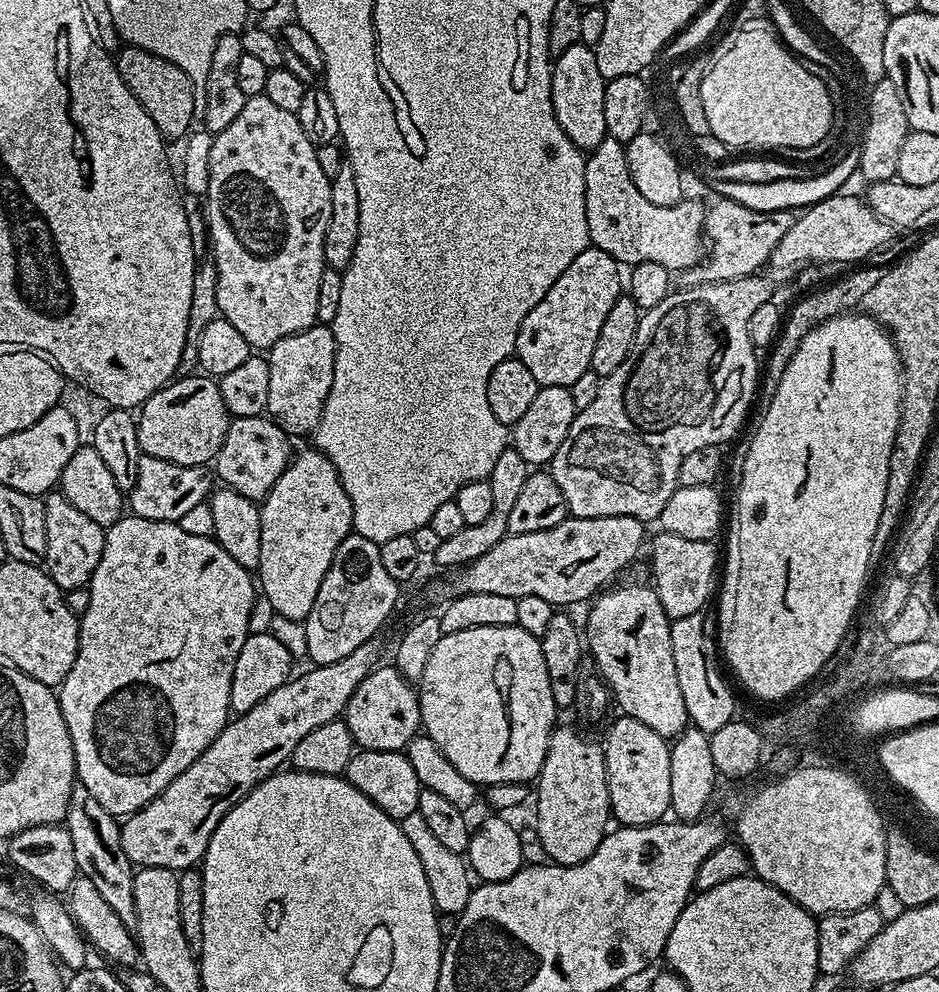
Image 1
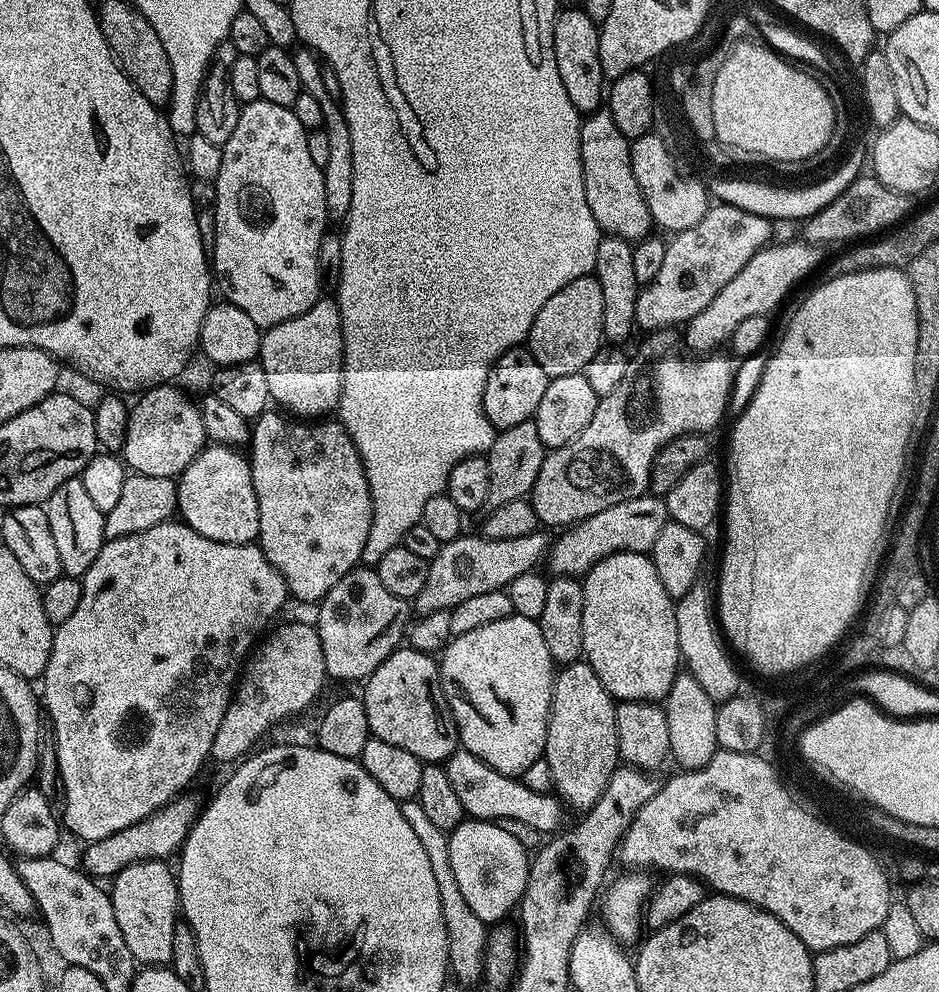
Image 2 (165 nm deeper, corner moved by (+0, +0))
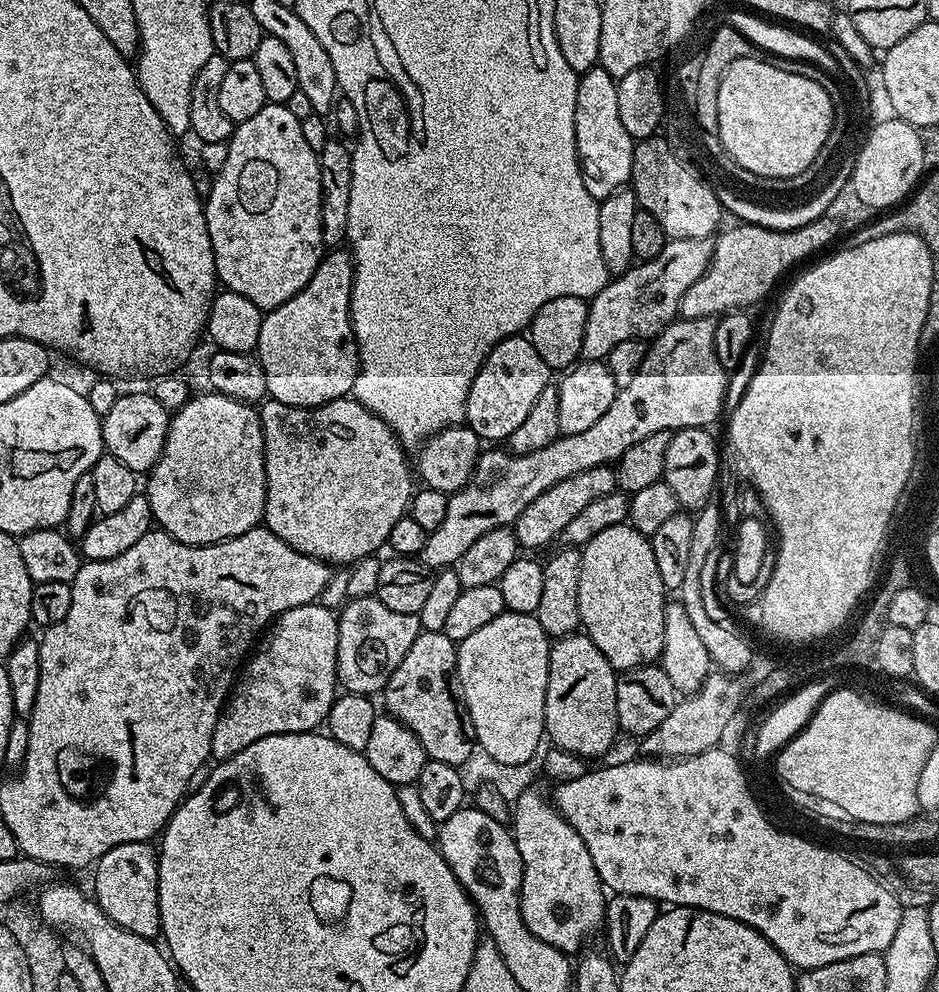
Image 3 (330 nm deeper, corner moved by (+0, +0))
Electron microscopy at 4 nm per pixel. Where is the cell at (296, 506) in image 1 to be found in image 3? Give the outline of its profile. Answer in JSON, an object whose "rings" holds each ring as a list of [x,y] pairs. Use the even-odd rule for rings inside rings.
{"rings":[[[268,398],[259,405],[258,411],[260,425],[264,431],[264,465],[266,466],[266,502],[264,503],[263,527],[278,534],[278,538],[282,538],[282,542],[286,542],[286,546],[294,546],[294,550],[298,550],[310,558],[323,560],[329,566],[352,566],[359,561],[369,559],[376,554],[380,547],[383,549],[390,538],[390,530],[394,530],[394,522],[401,520],[409,511],[414,491],[414,485],[412,485],[414,472],[413,469],[412,472],[408,469],[408,460],[404,457],[406,448],[400,443],[396,431],[386,422],[382,422],[382,418],[378,418],[370,410],[366,410],[366,406],[362,406],[354,398],[331,400],[317,408],[295,408]]]}

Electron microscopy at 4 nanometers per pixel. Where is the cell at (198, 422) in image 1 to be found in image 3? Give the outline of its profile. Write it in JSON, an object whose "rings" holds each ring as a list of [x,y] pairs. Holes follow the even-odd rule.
{"rings":[[[125,391],[114,402],[110,414],[103,416],[100,421],[107,455],[118,458],[118,462],[126,462],[126,466],[130,466],[130,470],[134,473],[151,472],[164,449],[169,419],[170,412],[163,408],[151,391]]]}

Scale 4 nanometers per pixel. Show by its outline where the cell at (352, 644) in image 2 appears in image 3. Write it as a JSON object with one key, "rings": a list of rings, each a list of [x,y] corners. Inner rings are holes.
{"rings":[[[375,595],[357,596],[338,612],[338,658],[336,659],[336,679],[345,693],[371,697],[372,692],[383,693],[386,682],[398,662],[406,658],[406,650],[414,646],[414,638],[420,636],[419,615],[398,614],[382,606]]]}

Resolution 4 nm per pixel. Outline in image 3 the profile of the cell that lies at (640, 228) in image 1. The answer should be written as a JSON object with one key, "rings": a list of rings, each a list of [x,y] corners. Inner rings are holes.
{"rings":[[[605,68],[579,73],[574,102],[574,138],[586,190],[597,200],[610,198],[619,188],[629,187],[634,166],[634,141],[618,115],[618,80]]]}

